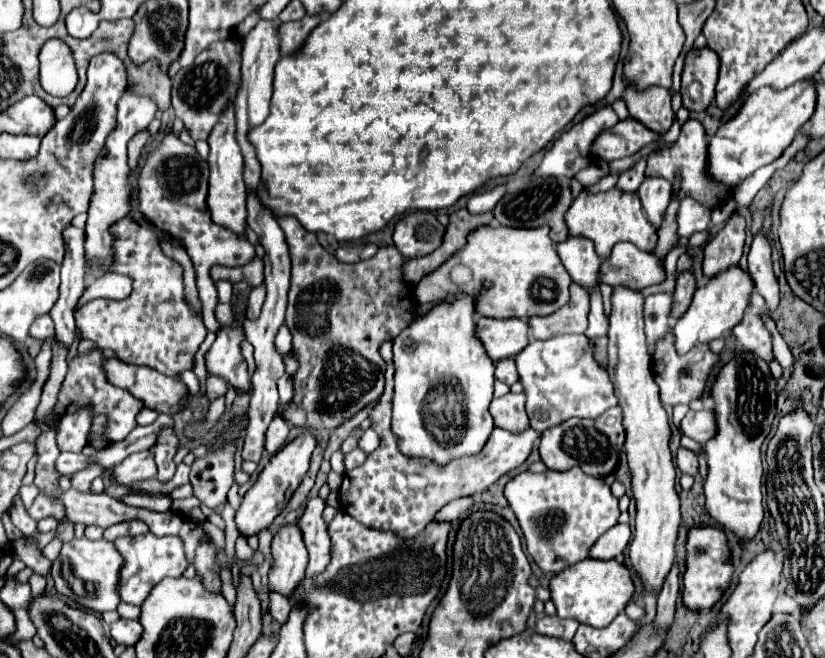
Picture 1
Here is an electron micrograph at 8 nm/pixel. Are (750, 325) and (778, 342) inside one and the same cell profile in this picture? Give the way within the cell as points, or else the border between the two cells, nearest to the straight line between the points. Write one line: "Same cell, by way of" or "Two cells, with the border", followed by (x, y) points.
Two cells, with the border (759, 310), (759, 315), (762, 318), (764, 324), (766, 325), (766, 328), (768, 328), (770, 335), (772, 336), (772, 347), (775, 359)

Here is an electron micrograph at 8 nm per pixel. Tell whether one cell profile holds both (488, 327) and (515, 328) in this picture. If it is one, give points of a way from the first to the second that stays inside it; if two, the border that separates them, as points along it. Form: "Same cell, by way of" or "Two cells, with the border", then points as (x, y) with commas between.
Same cell, by way of (502, 329)

